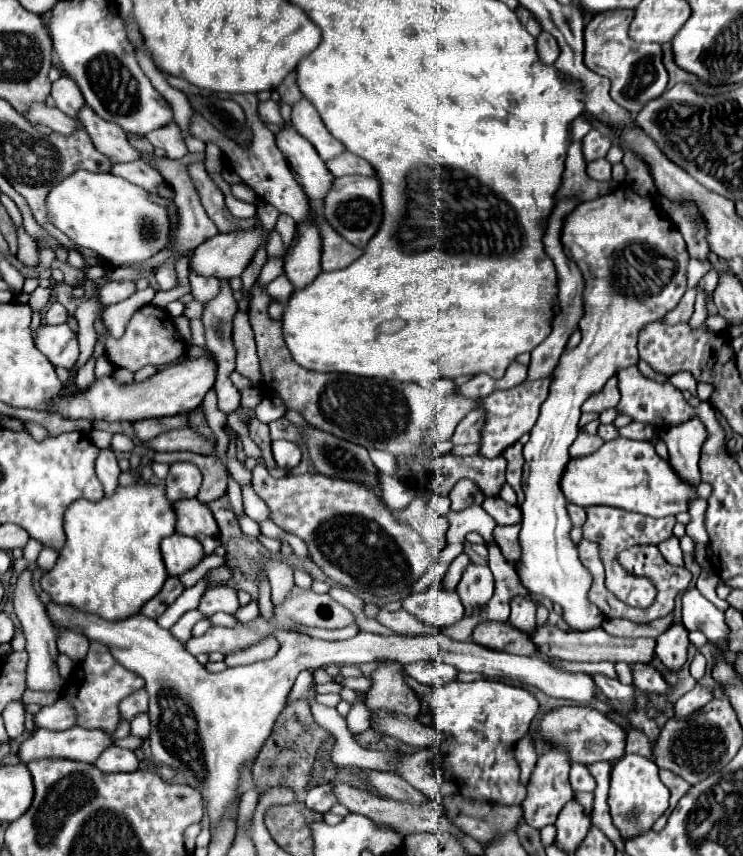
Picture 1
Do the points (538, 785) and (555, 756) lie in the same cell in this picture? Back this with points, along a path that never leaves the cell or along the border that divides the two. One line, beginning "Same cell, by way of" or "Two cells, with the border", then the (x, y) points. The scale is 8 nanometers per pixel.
Same cell, by way of (540, 772)

